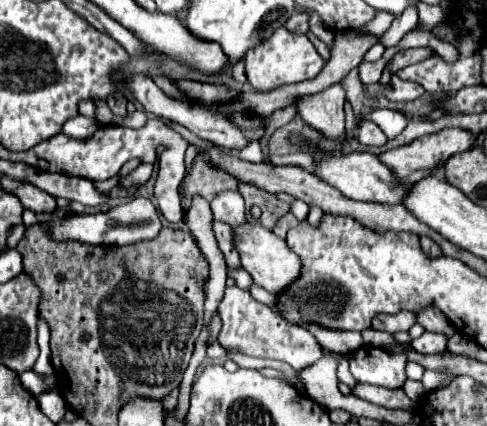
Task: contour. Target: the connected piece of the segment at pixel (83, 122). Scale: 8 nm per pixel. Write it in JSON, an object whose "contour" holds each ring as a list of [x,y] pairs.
{"contour":[[[78,116],[76,120],[68,120],[68,124],[64,124],[62,132],[76,138],[76,140],[86,140],[90,136],[94,136],[94,132],[98,130],[98,122],[96,120],[88,120],[86,116]]]}

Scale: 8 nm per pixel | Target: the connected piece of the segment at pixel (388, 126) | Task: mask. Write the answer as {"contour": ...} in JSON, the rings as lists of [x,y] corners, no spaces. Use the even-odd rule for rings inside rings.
{"contour":[[[374,110],[370,114],[363,115],[362,120],[374,120],[388,138],[396,136],[408,124],[408,118],[396,110]]]}

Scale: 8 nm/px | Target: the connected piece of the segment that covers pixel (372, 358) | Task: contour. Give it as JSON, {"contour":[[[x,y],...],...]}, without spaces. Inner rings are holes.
{"contour":[[[362,346],[348,356],[350,372],[358,382],[400,388],[406,382],[408,356],[376,346]]]}

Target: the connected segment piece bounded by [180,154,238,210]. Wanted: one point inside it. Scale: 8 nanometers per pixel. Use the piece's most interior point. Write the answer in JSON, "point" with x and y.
{"point":[203,179]}

